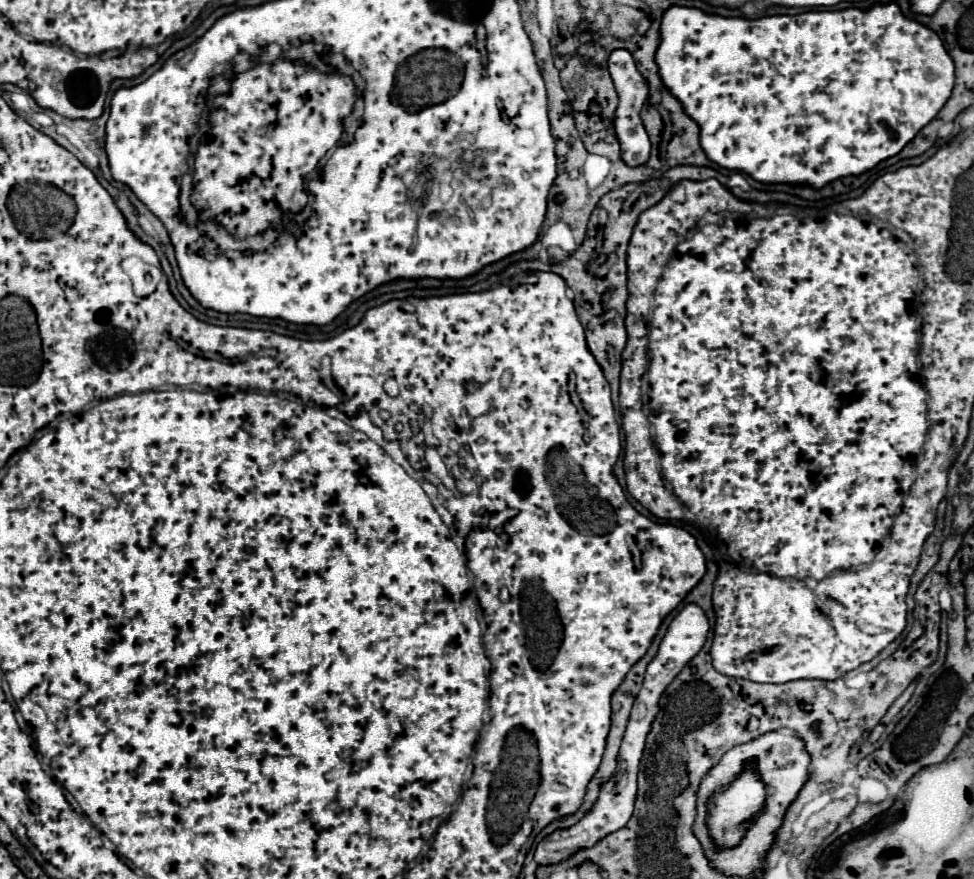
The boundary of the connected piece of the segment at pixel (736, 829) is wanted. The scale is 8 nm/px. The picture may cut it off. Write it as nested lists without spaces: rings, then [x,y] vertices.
[[[750,769],[744,771],[742,775],[738,775],[724,793],[718,793],[718,795],[712,797],[708,825],[710,825],[710,835],[718,841],[718,845],[732,847],[732,845],[738,843],[738,839],[742,839],[744,821],[750,819],[762,807],[764,797],[766,797],[766,789],[762,787],[758,775],[754,771],[750,771]]]

